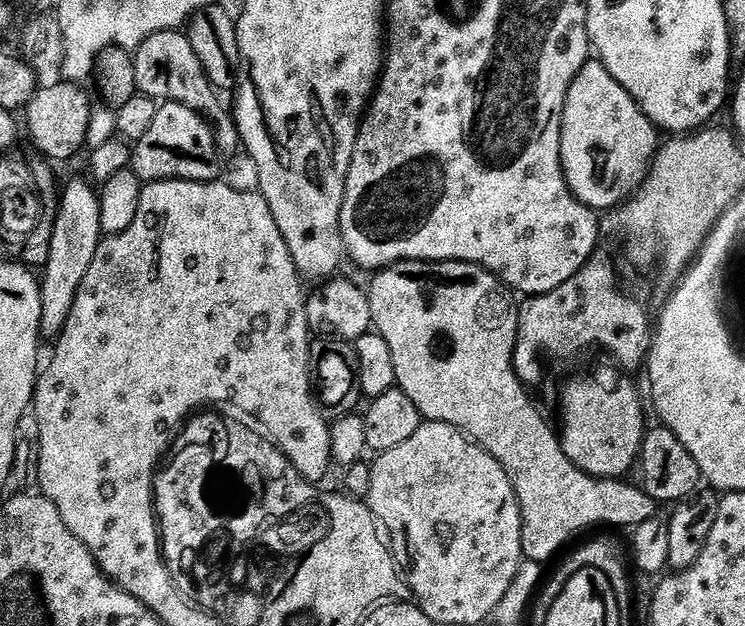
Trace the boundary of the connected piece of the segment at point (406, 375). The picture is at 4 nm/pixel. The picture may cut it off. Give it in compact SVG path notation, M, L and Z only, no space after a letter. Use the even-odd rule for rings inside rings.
M403 260L401 264L394 264L390 268L377 271L373 276L376 277L372 280L372 288L367 289L370 314L372 315L372 328L382 338L386 338L386 346L390 346L390 354L394 358L394 374L396 375L398 387L404 391L406 398L410 398L410 402L414 402L414 406L418 406L421 417L425 421L437 420L443 424L454 426L459 432L463 432L469 440L476 441L481 448L488 451L502 466L502 470L506 470L514 494L520 503L524 560L547 562L571 536L578 535L583 528L592 528L595 524L613 524L616 528L635 530L642 522L646 522L652 516L657 515L657 501L651 500L643 487L630 485L624 478L594 477L589 472L583 472L574 462L570 462L570 458L564 452L564 447L560 444L560 437L554 431L553 425L551 428L544 421L543 414L532 405L532 400L528 397L529 389L516 376L512 358L518 336L520 309L518 300L515 300L517 297L513 295L508 285L503 284L493 272L486 271L480 264L471 264L465 260Z

